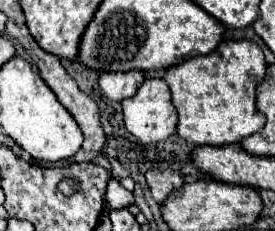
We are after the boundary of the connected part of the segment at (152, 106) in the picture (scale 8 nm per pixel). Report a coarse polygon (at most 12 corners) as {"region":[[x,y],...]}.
{"region":[[162,78],[122,100],[128,132],[144,144],[176,132],[178,114]]}

